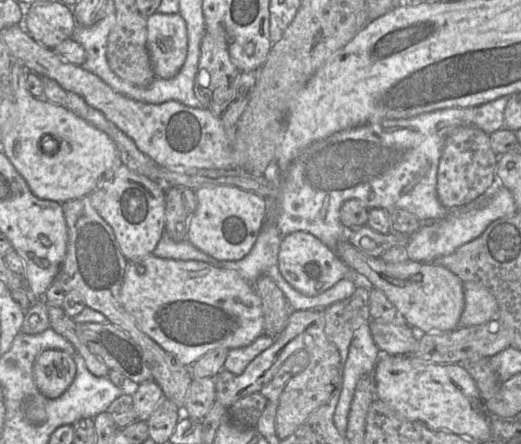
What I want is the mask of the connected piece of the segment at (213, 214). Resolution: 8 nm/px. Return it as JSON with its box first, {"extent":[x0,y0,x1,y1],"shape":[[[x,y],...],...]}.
{"extent":[187,185,267,261],"shape":[[[231,185],[204,186],[195,191],[196,209],[188,222],[187,240],[219,261],[236,261],[253,247],[267,216],[267,200]]]}

